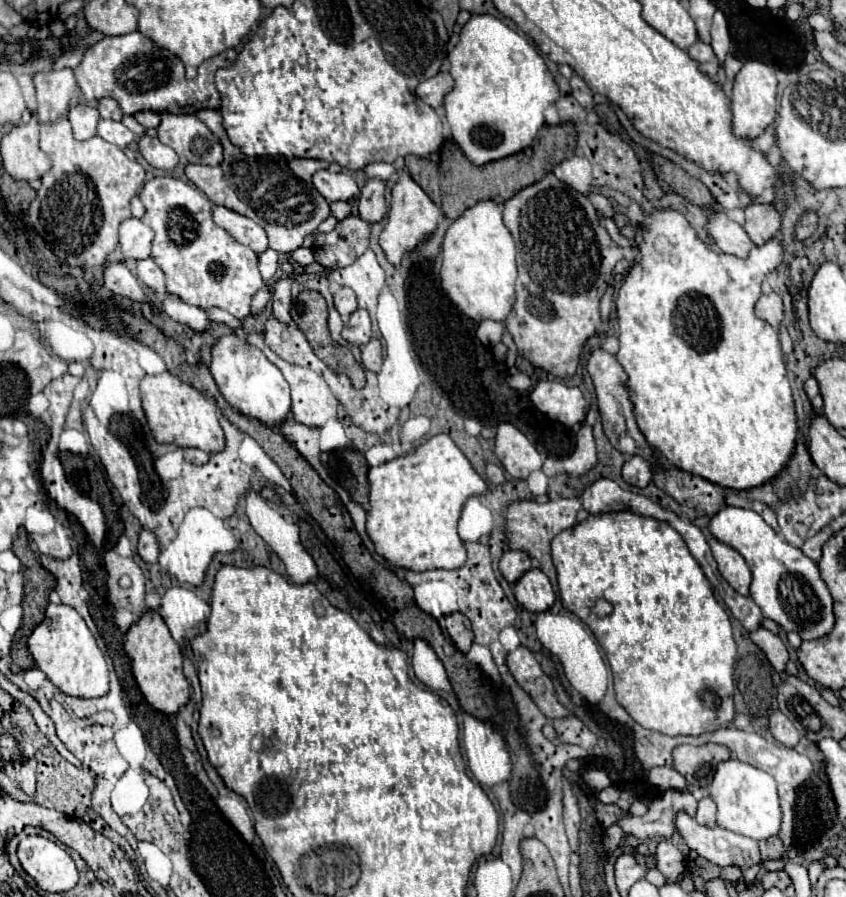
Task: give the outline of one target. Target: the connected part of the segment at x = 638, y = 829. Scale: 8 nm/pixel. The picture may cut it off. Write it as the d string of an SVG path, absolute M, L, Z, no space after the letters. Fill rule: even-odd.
M667 789L662 791L660 795L653 801L653 805L649 807L647 815L643 817L637 817L637 815L631 815L629 811L621 811L617 805L605 805L597 799L595 803L595 813L597 813L597 819L605 825L605 827L611 827L611 825L619 825L625 833L629 835L635 835L637 839L645 841L653 835L661 835L661 837L671 837L675 833L675 813L679 809L687 809L687 813L695 815L695 809L697 809L697 799L691 795L689 789L685 791L677 791L677 789Z

